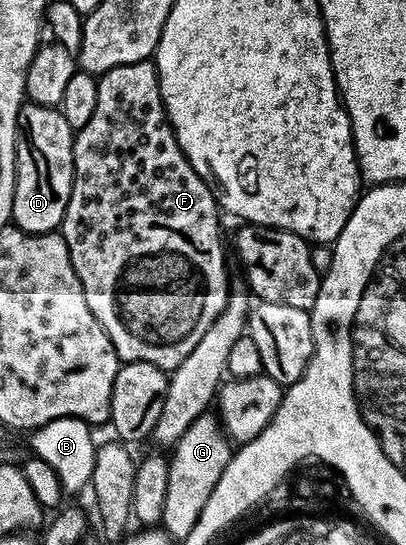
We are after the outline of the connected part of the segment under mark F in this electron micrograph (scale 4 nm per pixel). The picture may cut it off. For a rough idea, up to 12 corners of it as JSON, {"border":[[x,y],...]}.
{"border":[[152,62],[97,79],[59,233],[118,360],[229,300]]}

